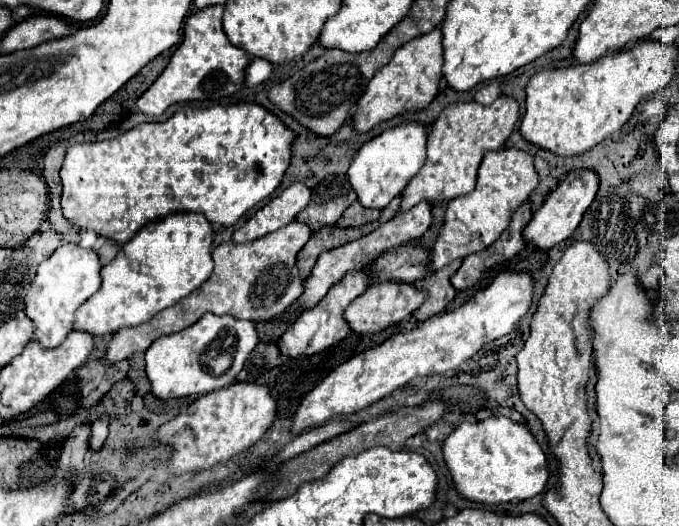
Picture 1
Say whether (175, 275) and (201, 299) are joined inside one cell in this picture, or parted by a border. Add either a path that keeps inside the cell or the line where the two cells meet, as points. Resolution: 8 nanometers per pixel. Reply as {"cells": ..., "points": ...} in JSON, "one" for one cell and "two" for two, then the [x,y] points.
{"cells":"two","points":[[170,308],[171,305],[176,305],[180,300],[183,300],[183,297],[198,289],[211,276],[212,272]]}

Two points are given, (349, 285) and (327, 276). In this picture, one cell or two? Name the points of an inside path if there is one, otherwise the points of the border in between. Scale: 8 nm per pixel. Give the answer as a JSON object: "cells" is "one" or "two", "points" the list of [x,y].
{"cells":"two","points":[[299,310],[310,309],[317,305],[327,295],[329,289],[335,283],[341,281],[348,272],[364,269],[366,266],[369,267]]}

